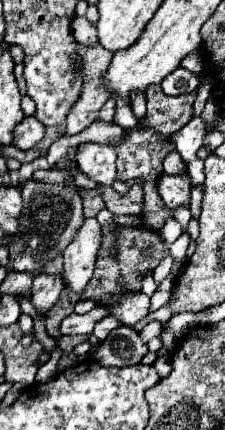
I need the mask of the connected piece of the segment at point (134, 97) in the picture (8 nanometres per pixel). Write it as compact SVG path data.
M134 91L130 95L131 106L137 119L142 119L146 113L146 97L144 93Z

